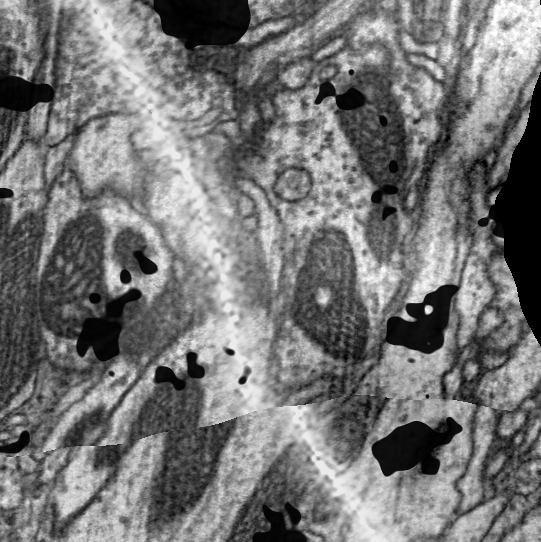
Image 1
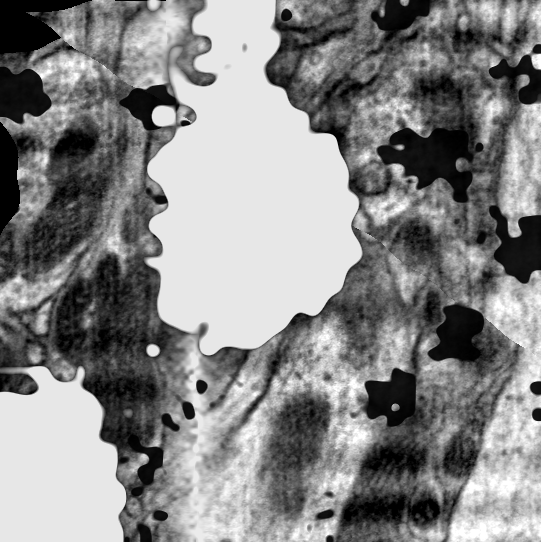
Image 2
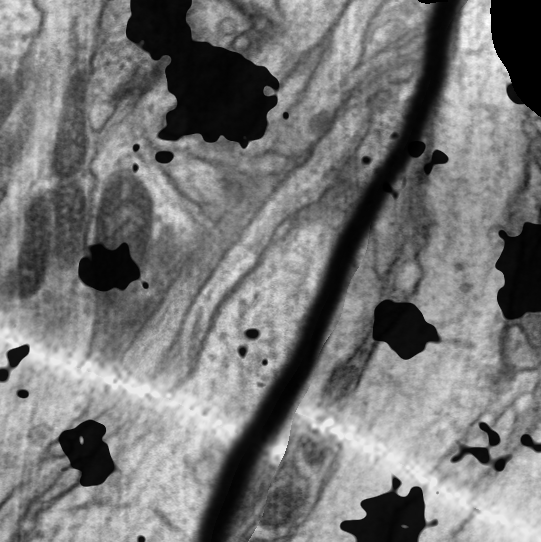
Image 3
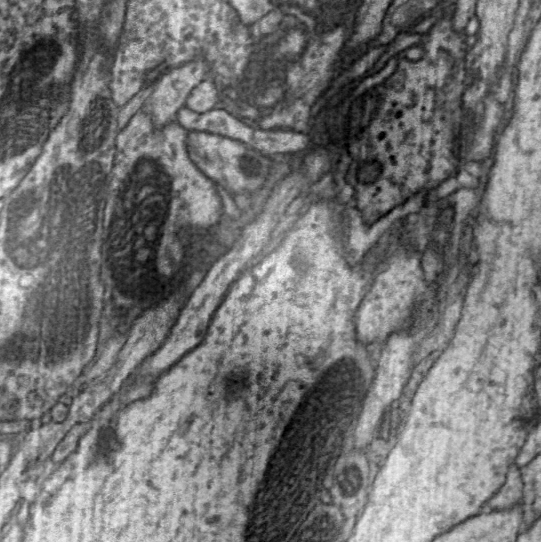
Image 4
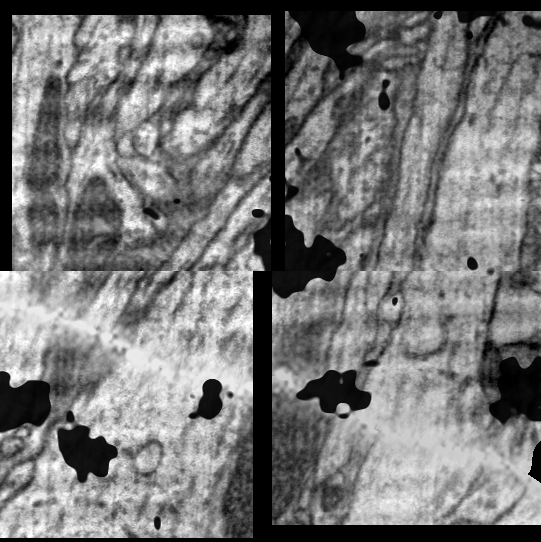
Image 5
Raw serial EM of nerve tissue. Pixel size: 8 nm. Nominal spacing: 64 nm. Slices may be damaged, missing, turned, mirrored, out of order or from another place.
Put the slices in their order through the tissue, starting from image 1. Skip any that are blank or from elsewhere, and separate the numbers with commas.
1, 2, 4, 3, 5

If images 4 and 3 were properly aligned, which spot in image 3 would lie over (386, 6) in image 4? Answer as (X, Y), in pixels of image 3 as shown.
(365, 25)

